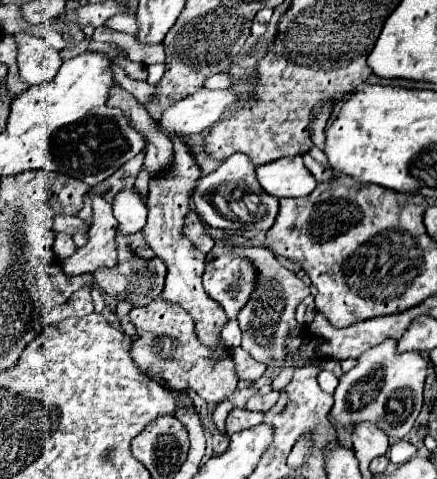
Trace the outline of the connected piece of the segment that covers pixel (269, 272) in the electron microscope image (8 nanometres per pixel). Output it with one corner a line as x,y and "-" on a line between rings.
266,247
244,249
240,255
252,257
256,269
262,275
256,283
256,293
252,293
252,301
248,301
238,317
242,329
242,349
246,349
258,363
264,363
270,371
280,371
286,363
286,341
290,331
300,327
296,321
296,307
306,295
310,295
310,289
302,279
296,277
294,271
282,267

